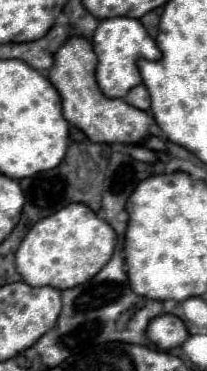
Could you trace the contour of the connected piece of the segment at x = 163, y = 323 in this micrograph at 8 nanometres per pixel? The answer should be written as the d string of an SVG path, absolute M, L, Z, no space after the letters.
M163 314L163 316L157 316L155 320L151 320L151 324L147 328L147 336L161 350L171 350L171 348L181 346L189 338L189 332L181 318Z

